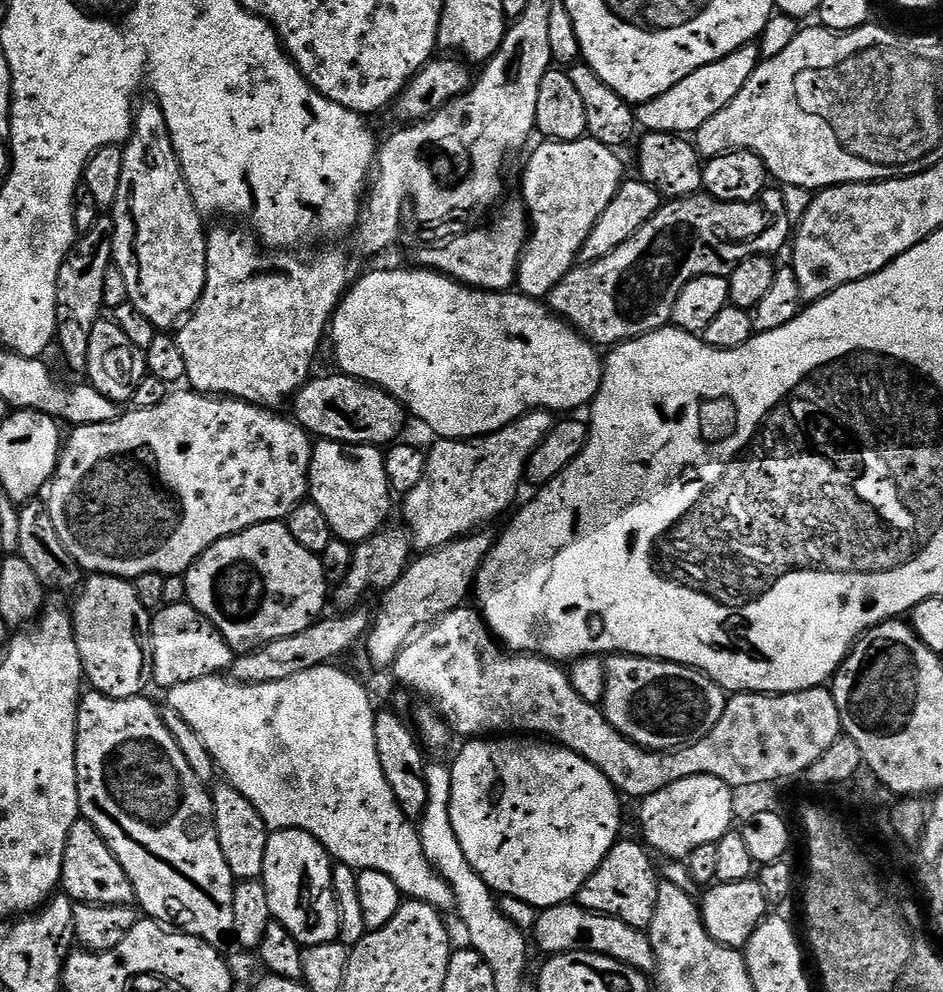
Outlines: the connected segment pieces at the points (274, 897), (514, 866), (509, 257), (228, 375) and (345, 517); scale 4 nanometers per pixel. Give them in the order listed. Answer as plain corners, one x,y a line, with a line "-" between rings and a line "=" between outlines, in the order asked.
297,828
273,831
266,842
263,882
270,894
272,919
276,920
304,948
335,944
340,938
340,910
332,889
334,861
328,851
308,832
=
472,738
467,741
468,744
456,756
456,761
451,761
452,770
452,793
450,794
450,822
454,826
454,834
458,834
458,846
462,846
462,854
466,854
466,862
470,862
470,866
474,866
474,870
484,881
492,887
492,891
501,897
513,896
514,898
522,898
522,902
530,902
530,906
534,906
538,910
541,908
549,908
550,906
558,906
559,904
567,904
579,893
580,887
587,882
589,878
600,868
600,863
606,858
608,851
621,839
620,833
620,800
621,793
608,781
606,774
602,774
602,770
598,770
598,766
594,766
590,762
586,762
586,758
582,758
578,754
574,754
568,748
561,748
555,742
541,742
536,738
=
523,203
506,204
495,213
497,216
493,218
492,224
486,225
485,228
464,232
461,236
438,245
437,248
418,249
415,263
419,267
429,268
432,272
441,272
458,284
481,288
484,292
509,291
516,284
520,255
524,253
524,245
530,239
530,224
526,219
=
216,228
208,232
208,253
206,262
206,286
204,293
200,296
195,308
190,315
179,325
175,333
178,350
182,350
182,358
186,361
186,380
195,391
211,394
217,398
231,398
233,400
244,400
247,404
256,404
260,408
269,410
280,410
295,397
297,390
307,384
313,375
312,355
320,348
320,339
325,339
330,328
330,321
335,313
337,304
344,299
344,293
352,287
357,279
360,264
344,248
328,248
325,252
316,252
312,260
300,261
297,253
292,250
269,250
261,245
259,239
251,231
243,232
240,228
=
320,440
312,449
308,496
330,522
335,539
353,546
370,539
389,523
388,511
394,499
386,478
384,452
368,444

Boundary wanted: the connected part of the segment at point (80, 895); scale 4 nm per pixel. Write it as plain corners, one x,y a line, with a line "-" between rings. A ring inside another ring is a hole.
79,819
70,830
70,838
66,842
66,854
62,862
62,878
60,879
63,895
74,902
82,904
101,904
102,906
122,906
132,904
132,883
122,870
118,858
106,846
106,842
94,830
89,820

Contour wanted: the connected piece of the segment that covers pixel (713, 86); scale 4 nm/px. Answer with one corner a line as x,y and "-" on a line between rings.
753,42
743,44
724,60
710,62
694,70
694,74
686,74
678,86
670,86
666,94
658,94
658,98
636,108
637,125
644,132
672,132
676,136
695,134
708,119
718,114
718,110
726,110
726,106
738,98
738,90
750,82
750,74
754,74
761,59
760,45

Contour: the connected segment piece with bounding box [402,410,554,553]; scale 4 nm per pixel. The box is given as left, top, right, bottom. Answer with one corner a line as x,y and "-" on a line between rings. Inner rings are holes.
537,410
519,416
513,424
507,424
497,432
489,432
487,436
478,436
471,440
437,439
437,444
432,449
427,449
428,461
422,482
418,482
414,490
403,493
402,496
405,520
403,523
412,537
413,549
421,553
433,552
435,548
446,546
460,536
483,529
495,516
502,515
515,502
516,495
520,492
520,483
525,483
530,454
540,445
542,438
550,434
553,423
553,413

